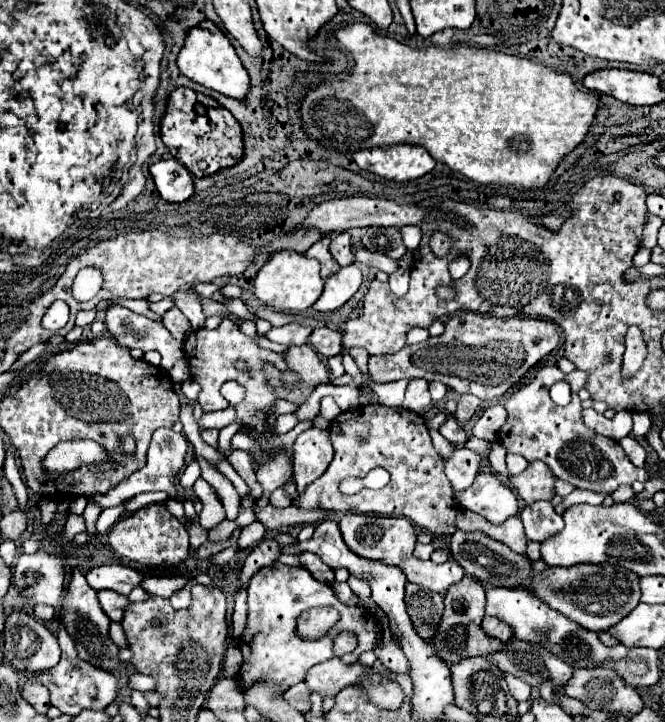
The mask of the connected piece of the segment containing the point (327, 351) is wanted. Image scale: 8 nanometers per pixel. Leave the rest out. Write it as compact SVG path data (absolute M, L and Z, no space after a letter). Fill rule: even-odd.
M314 328L314 332L310 334L310 344L316 348L316 352L320 352L322 356L330 358L340 354L342 350L342 334L338 330L332 328Z

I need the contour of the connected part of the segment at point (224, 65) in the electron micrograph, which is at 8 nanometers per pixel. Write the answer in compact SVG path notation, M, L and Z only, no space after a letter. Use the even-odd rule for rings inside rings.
M202 20L198 26L194 26L186 32L184 46L176 58L176 64L184 76L188 76L196 84L202 84L210 90L222 92L222 94L238 98L238 100L242 100L248 94L248 88L250 88L248 72L244 70L240 58L236 56L232 44L228 42L228 38L210 20Z

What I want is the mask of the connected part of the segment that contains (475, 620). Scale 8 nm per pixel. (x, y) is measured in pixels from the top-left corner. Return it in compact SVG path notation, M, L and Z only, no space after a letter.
M464 576L460 582L456 582L452 588L448 588L446 596L444 596L444 614L442 614L442 622L436 630L436 636L428 640L428 644L436 650L436 656L442 658L448 664L460 662L464 658L474 658L474 656L492 656L500 650L504 650L504 644L500 640L492 640L488 638L482 628L480 622L484 618L484 582L480 582L478 578L472 576Z

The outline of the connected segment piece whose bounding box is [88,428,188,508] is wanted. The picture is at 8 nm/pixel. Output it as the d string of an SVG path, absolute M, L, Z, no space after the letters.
M158 428L152 434L146 466L140 468L140 470L136 470L128 478L124 478L120 484L116 484L112 490L108 490L108 494L94 494L94 496L90 496L88 502L96 504L100 508L110 508L110 506L118 506L124 500L130 500L130 498L134 498L136 494L142 494L142 492L168 492L174 500L184 502L184 496L180 494L180 486L178 486L176 476L178 476L180 468L184 466L186 452L188 452L188 440L184 438L184 434L176 434L170 428Z

